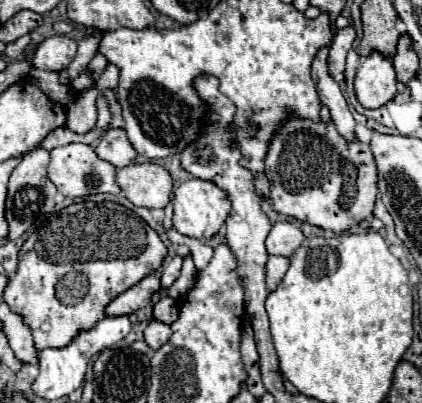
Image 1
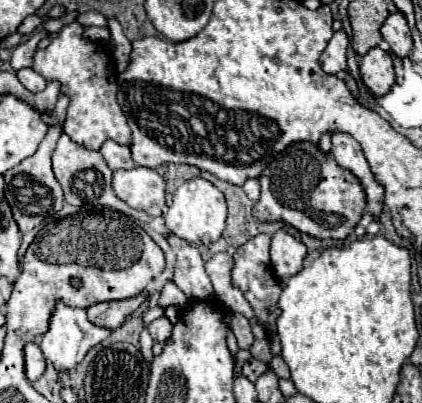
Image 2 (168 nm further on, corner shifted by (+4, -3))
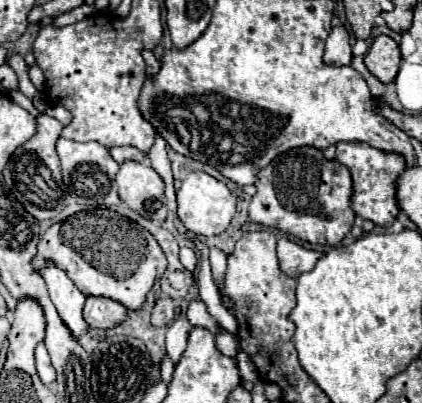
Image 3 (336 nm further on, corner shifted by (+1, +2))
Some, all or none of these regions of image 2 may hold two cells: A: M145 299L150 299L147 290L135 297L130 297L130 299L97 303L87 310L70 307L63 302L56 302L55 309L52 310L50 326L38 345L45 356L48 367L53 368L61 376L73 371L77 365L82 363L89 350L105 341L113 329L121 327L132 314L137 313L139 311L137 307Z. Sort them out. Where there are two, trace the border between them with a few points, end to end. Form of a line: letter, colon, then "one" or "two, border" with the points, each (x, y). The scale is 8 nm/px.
A: two, border (86, 310), (86, 316), (92, 322), (111, 330)

